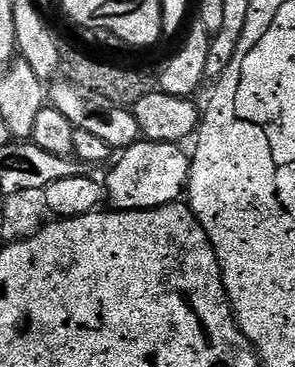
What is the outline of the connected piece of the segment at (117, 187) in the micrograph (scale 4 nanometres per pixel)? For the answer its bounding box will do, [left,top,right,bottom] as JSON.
[104,139,192,212]

